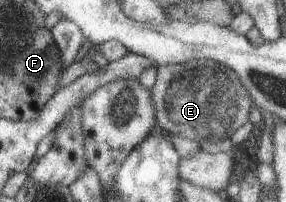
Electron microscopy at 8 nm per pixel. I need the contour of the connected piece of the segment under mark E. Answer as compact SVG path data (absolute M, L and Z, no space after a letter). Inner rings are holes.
M195 59L178 65L156 66L156 80L150 88L155 124L164 131L200 144L229 138L248 121L252 106L236 76L226 66L209 59Z

